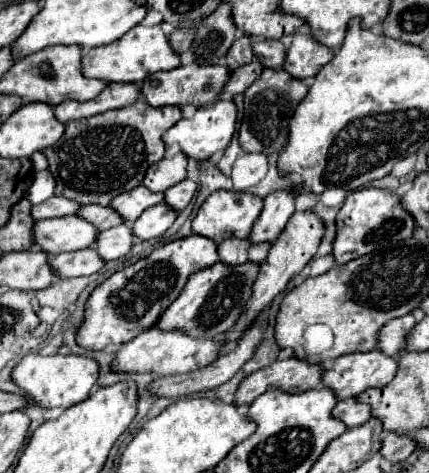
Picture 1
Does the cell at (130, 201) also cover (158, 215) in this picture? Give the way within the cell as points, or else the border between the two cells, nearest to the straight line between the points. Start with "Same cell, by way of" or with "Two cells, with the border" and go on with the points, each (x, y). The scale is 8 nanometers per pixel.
Two cells, with the border (131, 224), (135, 223), (135, 220), (145, 210), (163, 203)

